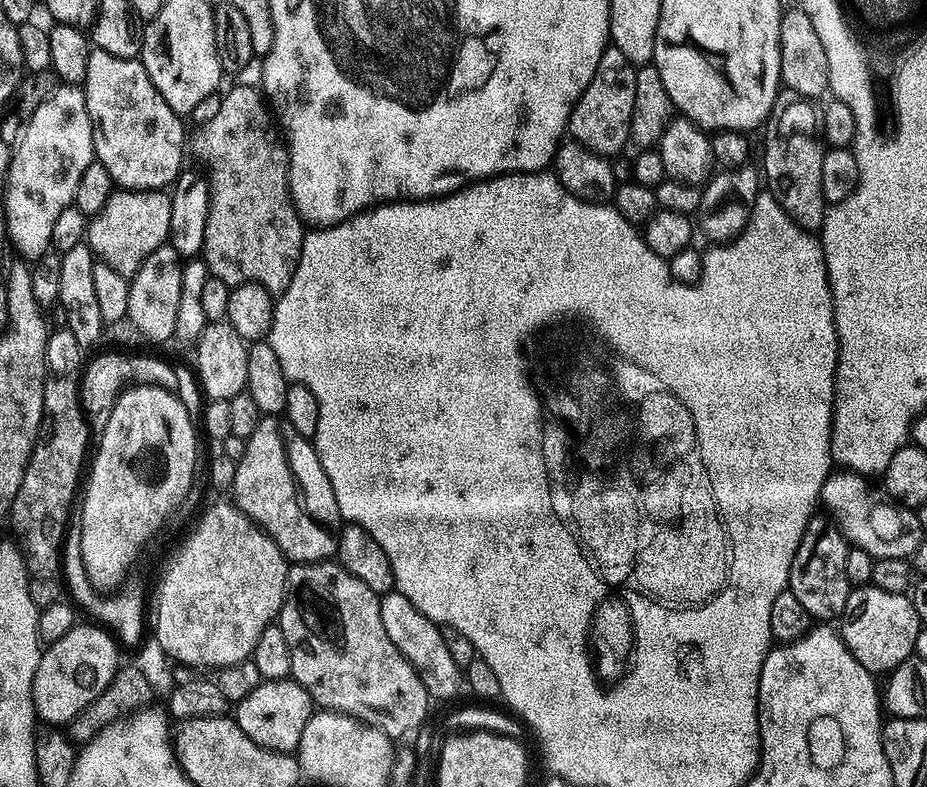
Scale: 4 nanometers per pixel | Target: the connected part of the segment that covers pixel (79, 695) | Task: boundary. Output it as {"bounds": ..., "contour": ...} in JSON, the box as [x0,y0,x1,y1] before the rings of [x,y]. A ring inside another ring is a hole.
{"bounds":[32,623,121,725],"contour":[[[77,623],[70,634],[62,634],[58,642],[47,645],[41,651],[32,683],[32,697],[37,717],[45,725],[67,725],[78,710],[90,706],[90,702],[94,702],[94,698],[98,698],[98,694],[110,686],[114,674],[121,667],[121,649],[112,633],[95,623],[87,623]]]}

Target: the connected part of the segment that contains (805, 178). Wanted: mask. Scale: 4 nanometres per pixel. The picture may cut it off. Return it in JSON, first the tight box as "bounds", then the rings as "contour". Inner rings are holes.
{"bounds":[762,88,826,234],"contour":[[[784,88],[778,95],[772,107],[772,112],[763,125],[764,132],[764,172],[762,168],[762,180],[767,191],[786,210],[786,214],[800,228],[813,234],[819,233],[824,225],[826,205],[822,194],[822,158],[826,151],[826,145],[822,139],[820,130],[820,117],[818,108],[811,99],[794,94],[794,90]]]}

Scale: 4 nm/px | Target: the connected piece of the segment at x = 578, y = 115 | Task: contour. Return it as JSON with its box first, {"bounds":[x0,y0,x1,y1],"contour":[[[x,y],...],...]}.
{"bounds":[567,47,637,158],"contour":[[[614,47],[604,49],[602,58],[598,58],[598,70],[594,78],[590,78],[590,86],[578,98],[574,110],[568,119],[567,135],[583,148],[588,148],[592,152],[597,152],[599,156],[605,158],[615,158],[625,151],[624,147],[629,147],[632,131],[630,130],[630,118],[634,114],[634,82],[636,81],[637,65],[622,54],[622,50]]]}

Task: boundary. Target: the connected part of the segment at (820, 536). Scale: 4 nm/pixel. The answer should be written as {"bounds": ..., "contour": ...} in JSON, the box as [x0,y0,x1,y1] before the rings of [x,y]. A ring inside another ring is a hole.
{"bounds":[787,514,850,622],"contour":[[[824,514],[813,515],[812,521],[798,542],[794,562],[790,562],[790,578],[787,591],[802,602],[802,606],[816,622],[836,622],[846,610],[850,585],[846,578],[846,554],[849,543],[839,528]]]}

